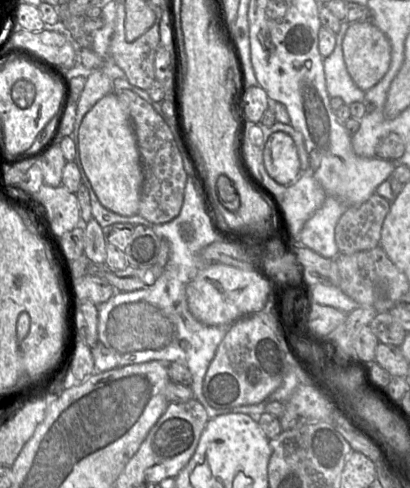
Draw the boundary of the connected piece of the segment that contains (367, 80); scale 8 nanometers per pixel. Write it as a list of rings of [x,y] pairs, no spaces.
[[[351,23],[343,38],[342,51],[349,75],[363,91],[376,85],[390,67],[390,42],[373,23]]]

